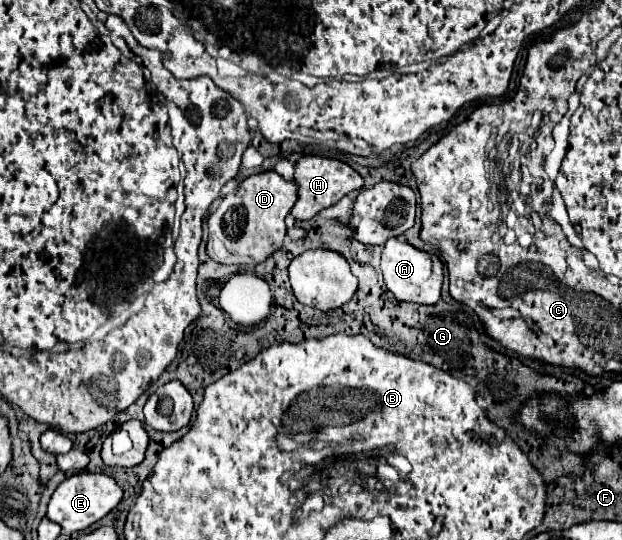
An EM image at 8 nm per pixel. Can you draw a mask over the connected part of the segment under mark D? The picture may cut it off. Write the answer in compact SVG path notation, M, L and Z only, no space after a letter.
M264 171L258 175L250 175L244 181L240 181L238 189L230 195L226 195L220 203L220 207L208 217L208 255L218 263L262 263L268 255L272 255L278 247L282 247L286 239L286 223L284 217L292 211L296 203L296 183L280 177L276 171Z

